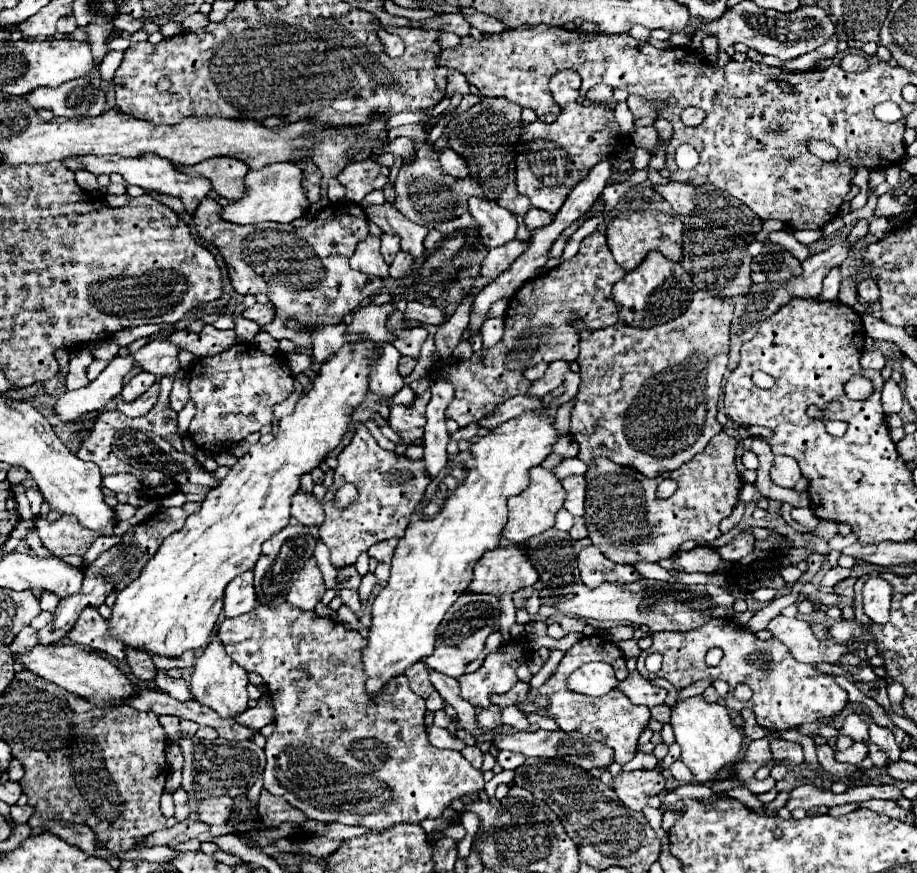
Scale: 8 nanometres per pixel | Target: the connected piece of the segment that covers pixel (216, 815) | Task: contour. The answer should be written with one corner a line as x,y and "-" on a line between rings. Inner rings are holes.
208,796
198,802
198,816
210,826
224,826
232,814
230,796

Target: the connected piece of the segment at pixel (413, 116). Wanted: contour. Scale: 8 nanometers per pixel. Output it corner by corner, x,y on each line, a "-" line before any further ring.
420,111
420,112
402,112
392,115
389,122
387,123
386,130
405,125
405,124
415,124
419,123
422,118
430,113
429,111

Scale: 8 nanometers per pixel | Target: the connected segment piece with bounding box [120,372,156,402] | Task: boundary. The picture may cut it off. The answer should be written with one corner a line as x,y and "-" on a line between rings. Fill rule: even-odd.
140,372
140,374
136,374
126,386
124,386
124,390
122,390
122,400
124,402
134,402
138,396
142,396
152,384
156,382
156,376
150,376
150,374
146,374
146,372

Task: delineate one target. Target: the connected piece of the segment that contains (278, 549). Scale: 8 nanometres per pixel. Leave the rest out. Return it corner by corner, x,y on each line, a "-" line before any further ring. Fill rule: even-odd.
286,526
278,536
270,538
262,546
262,556
254,568
254,590
258,604
276,608
278,604
286,602
286,594
290,592
292,582
298,578
298,572
302,570
302,564
314,554
316,538
304,528
304,526

